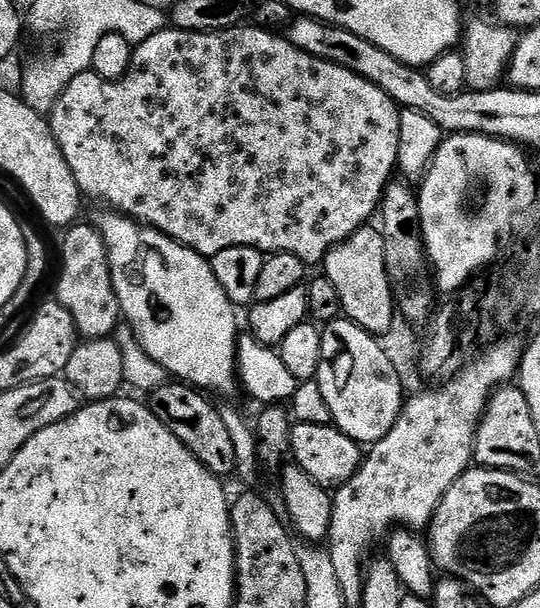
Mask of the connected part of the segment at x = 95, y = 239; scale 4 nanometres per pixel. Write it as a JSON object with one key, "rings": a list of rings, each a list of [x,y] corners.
{"rings":[[[77,223],[65,232],[68,234],[64,237],[64,262],[60,265],[54,297],[62,307],[66,307],[66,311],[70,311],[77,334],[93,341],[99,337],[112,337],[117,325],[121,324],[122,314],[110,275],[106,243],[95,224],[84,224]]]}

